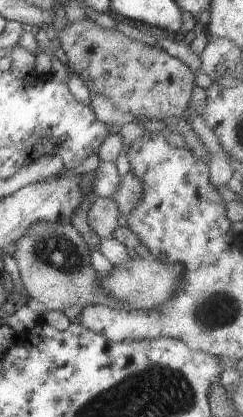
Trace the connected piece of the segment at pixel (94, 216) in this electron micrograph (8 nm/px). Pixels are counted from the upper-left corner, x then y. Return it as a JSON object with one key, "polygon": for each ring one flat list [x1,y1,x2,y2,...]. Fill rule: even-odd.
{"polygon":[[96,196,87,211,87,223,101,239,113,239,118,228,119,206,110,197]]}

